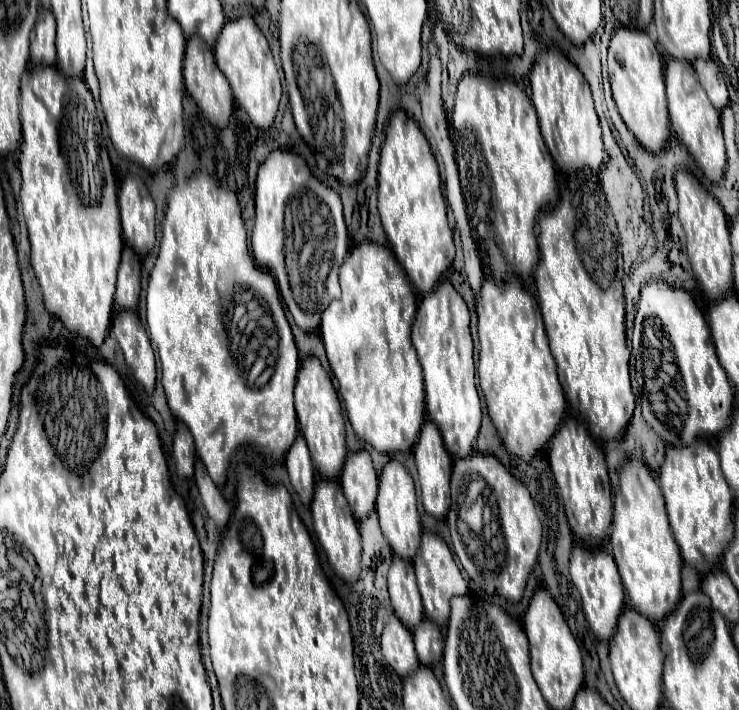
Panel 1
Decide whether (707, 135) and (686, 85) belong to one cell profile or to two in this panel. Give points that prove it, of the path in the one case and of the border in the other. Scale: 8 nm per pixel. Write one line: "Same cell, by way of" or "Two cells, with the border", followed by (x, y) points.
Same cell, by way of (701, 108)

